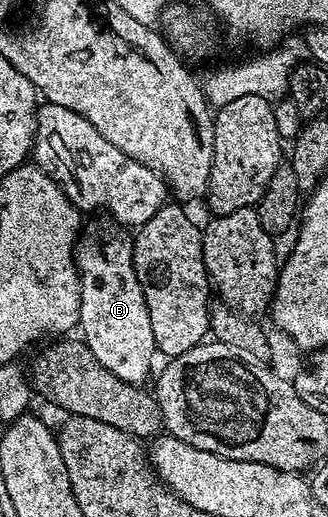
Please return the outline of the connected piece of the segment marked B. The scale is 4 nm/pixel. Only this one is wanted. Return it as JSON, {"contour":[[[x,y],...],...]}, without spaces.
{"contour":[[[117,224],[109,225],[87,225],[76,246],[78,279],[82,285],[78,326],[92,356],[96,356],[112,376],[120,376],[120,380],[137,386],[151,377],[150,361],[156,358],[152,320],[136,276],[131,235]]]}

